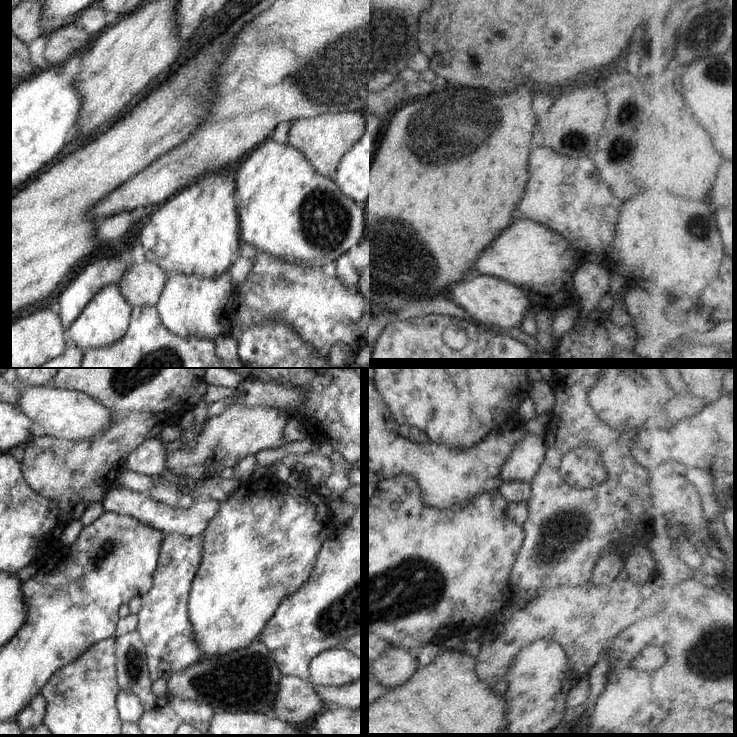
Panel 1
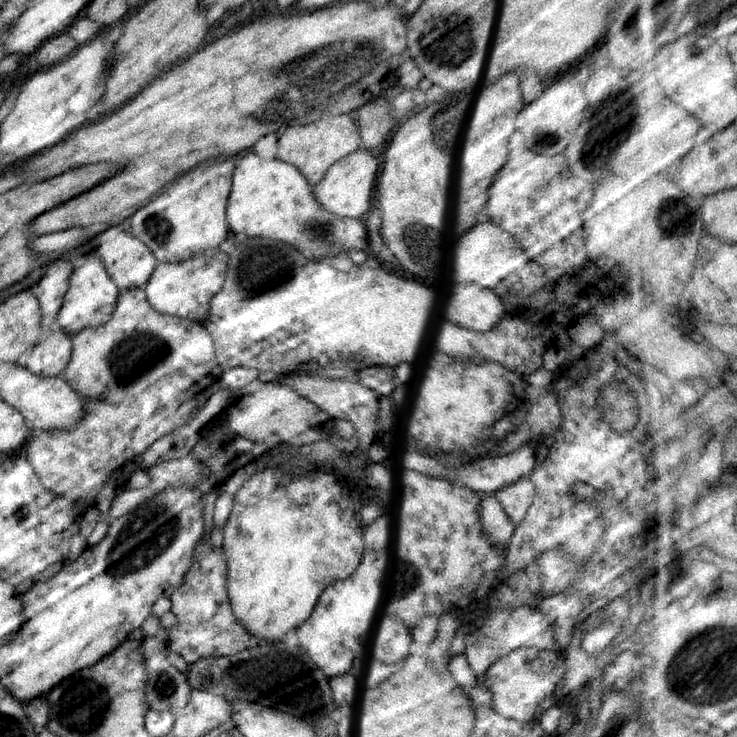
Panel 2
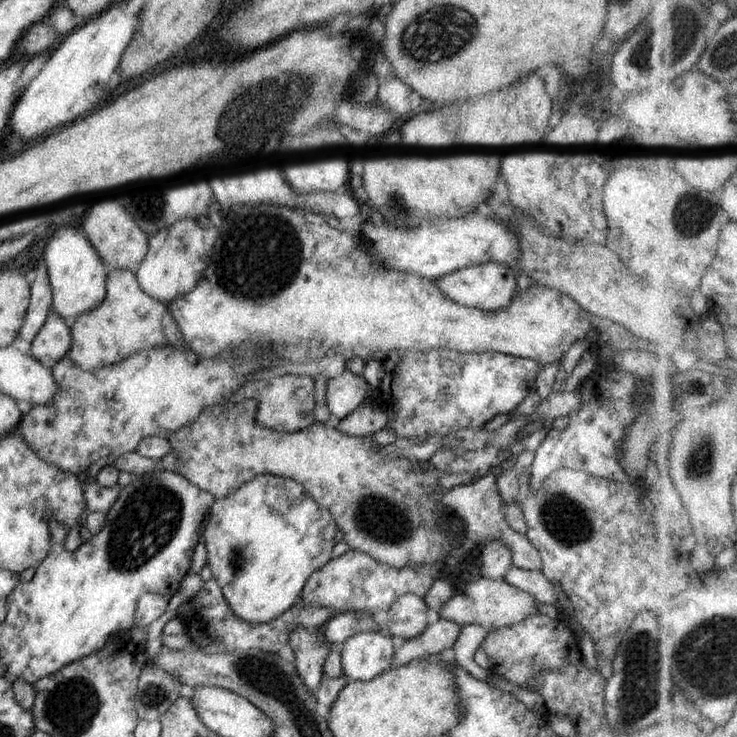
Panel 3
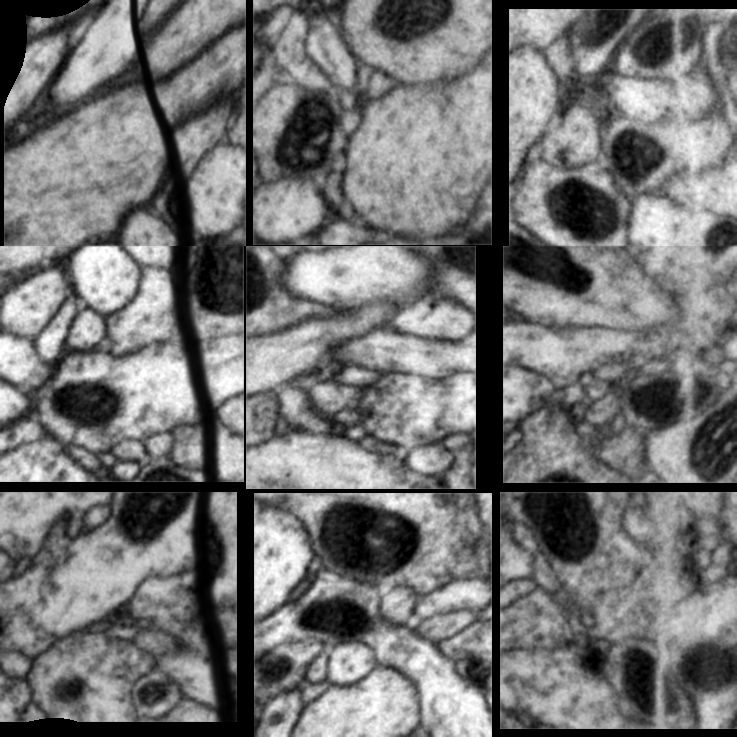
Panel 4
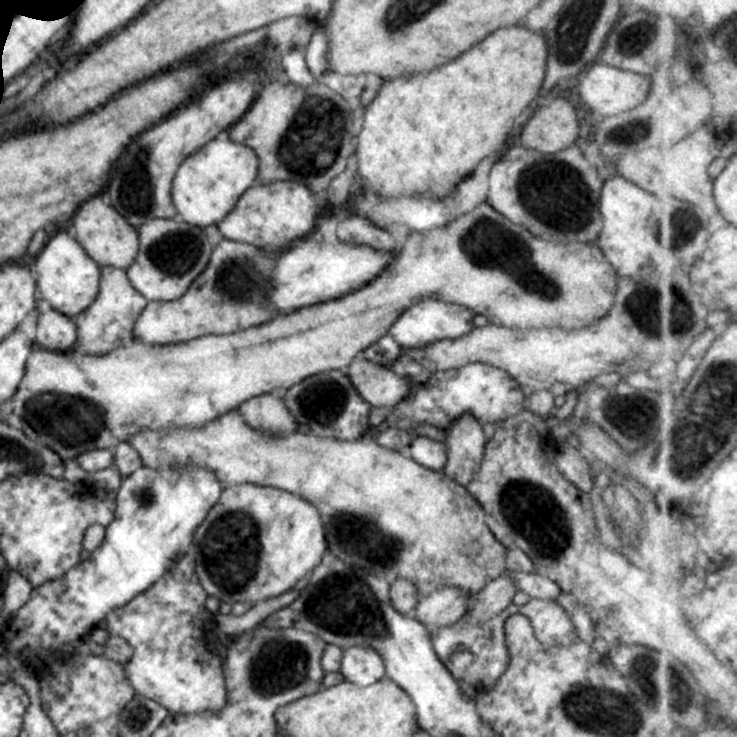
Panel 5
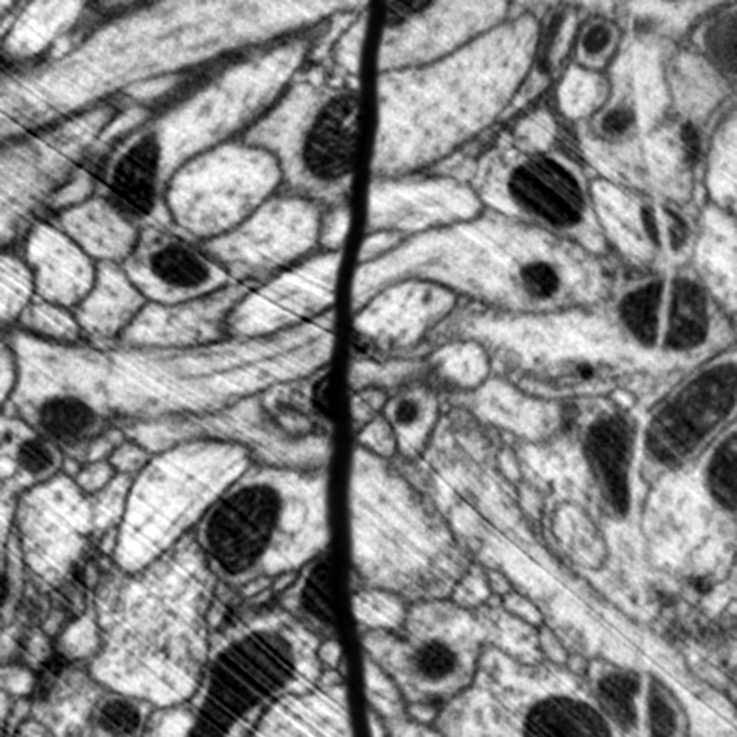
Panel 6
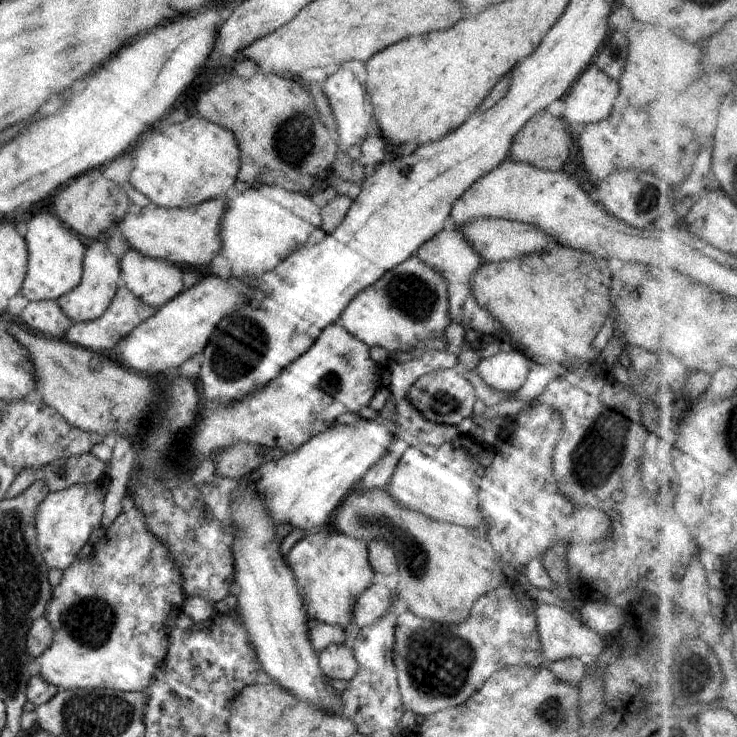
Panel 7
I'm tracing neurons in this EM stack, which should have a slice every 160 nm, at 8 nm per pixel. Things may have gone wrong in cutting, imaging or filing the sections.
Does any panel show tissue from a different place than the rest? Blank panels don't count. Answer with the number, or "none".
none

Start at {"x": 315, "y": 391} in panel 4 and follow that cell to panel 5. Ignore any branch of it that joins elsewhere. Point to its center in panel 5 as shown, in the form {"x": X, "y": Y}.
{"x": 377, "y": 385}

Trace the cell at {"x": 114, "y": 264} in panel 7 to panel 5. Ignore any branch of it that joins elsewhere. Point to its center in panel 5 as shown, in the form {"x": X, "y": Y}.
{"x": 109, "y": 324}

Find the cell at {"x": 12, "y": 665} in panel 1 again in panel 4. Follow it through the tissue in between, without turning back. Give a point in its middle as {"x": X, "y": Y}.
{"x": 162, "y": 509}

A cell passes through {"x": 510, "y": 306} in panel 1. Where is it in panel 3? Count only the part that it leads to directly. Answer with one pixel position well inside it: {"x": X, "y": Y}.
{"x": 492, "y": 287}

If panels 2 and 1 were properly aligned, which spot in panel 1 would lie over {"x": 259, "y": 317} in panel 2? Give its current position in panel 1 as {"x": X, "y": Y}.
{"x": 262, "y": 327}

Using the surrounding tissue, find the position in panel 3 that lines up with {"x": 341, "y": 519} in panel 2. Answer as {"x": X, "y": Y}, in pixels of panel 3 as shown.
{"x": 318, "y": 519}

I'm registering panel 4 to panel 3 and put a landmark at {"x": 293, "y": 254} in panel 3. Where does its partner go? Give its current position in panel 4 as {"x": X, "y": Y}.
{"x": 265, "y": 282}

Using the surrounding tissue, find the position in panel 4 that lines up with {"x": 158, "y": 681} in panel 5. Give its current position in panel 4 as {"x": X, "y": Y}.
{"x": 165, "y": 665}

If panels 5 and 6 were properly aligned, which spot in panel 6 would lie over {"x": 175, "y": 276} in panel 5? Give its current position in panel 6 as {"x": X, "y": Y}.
{"x": 191, "y": 286}

